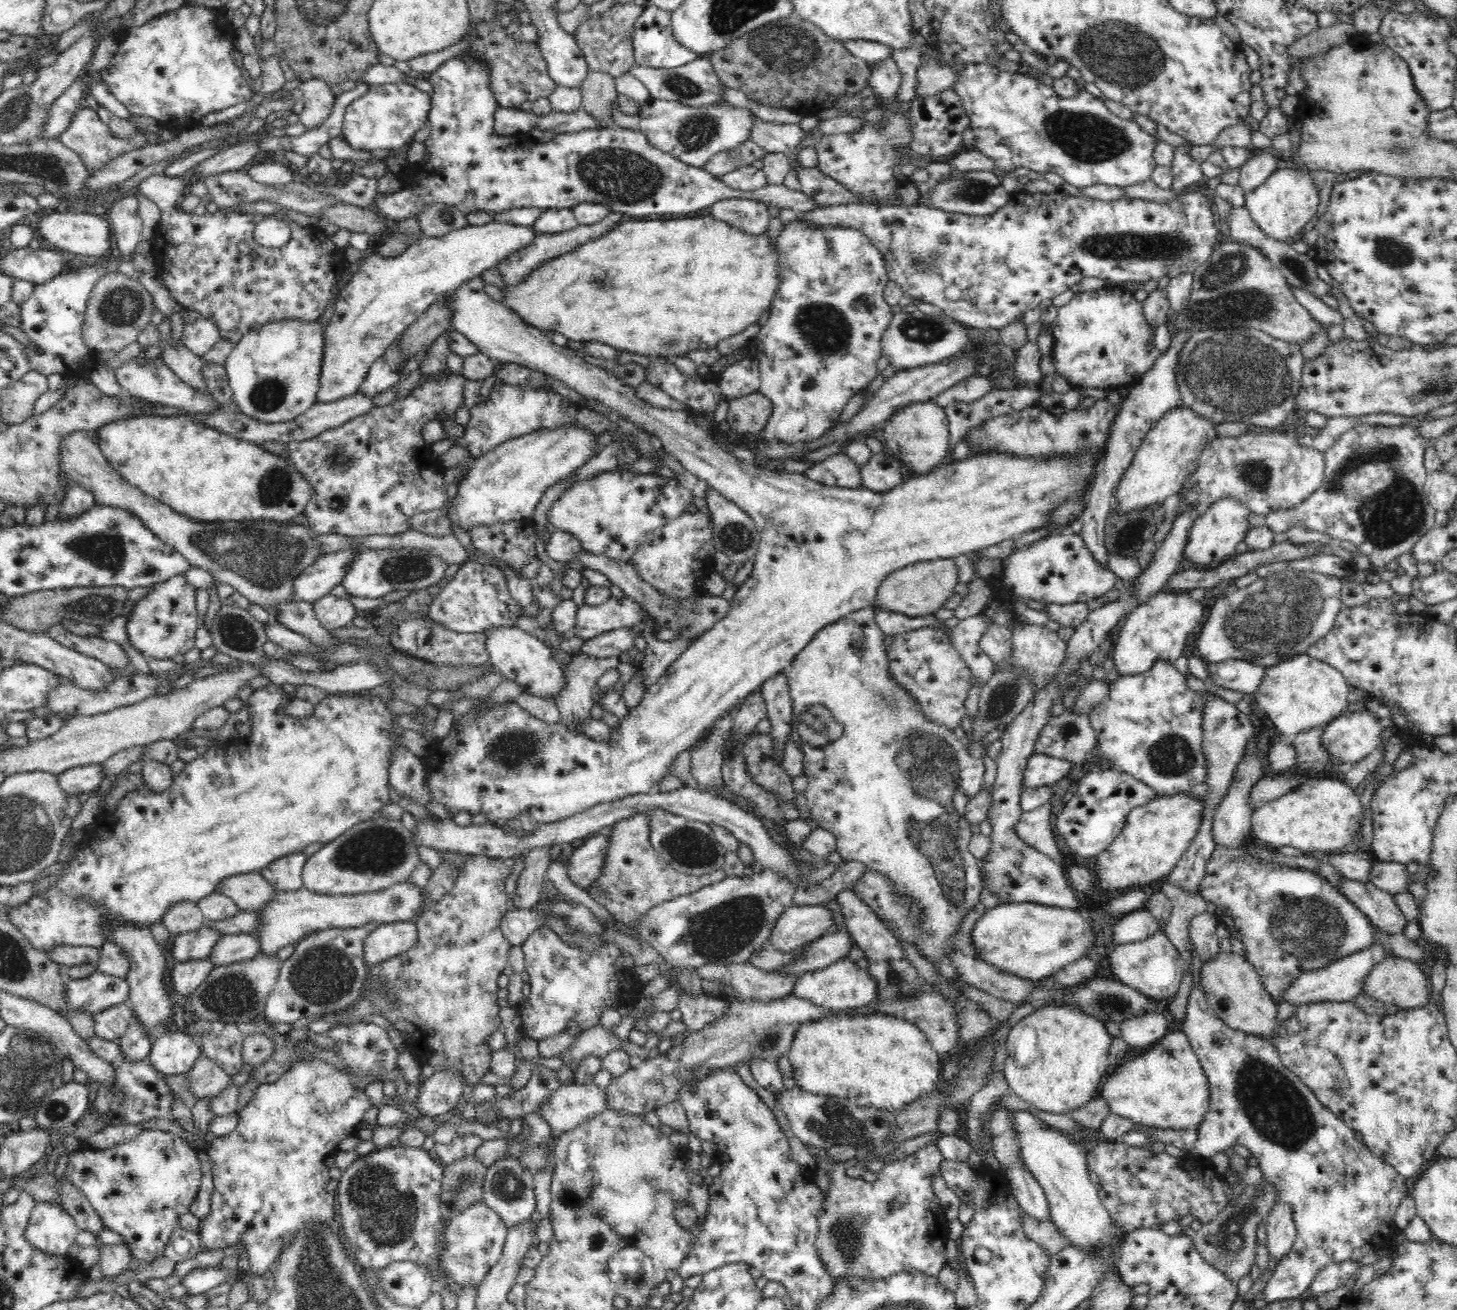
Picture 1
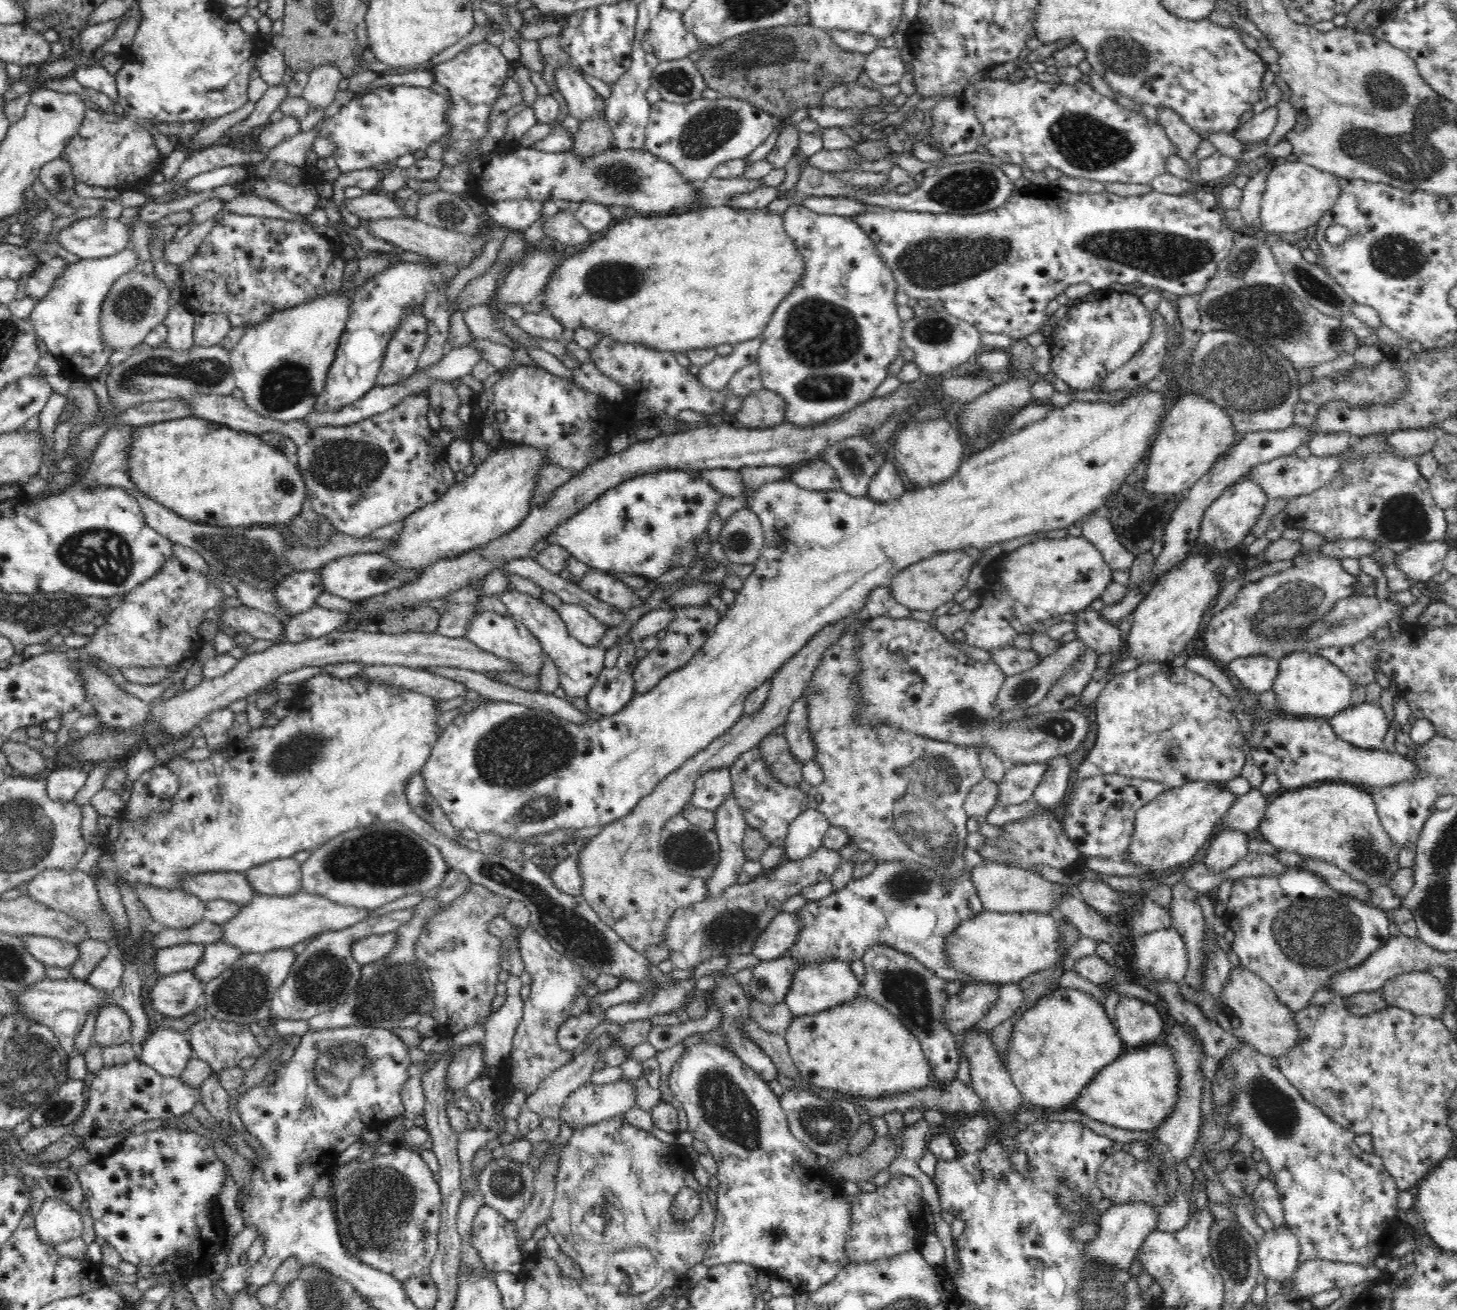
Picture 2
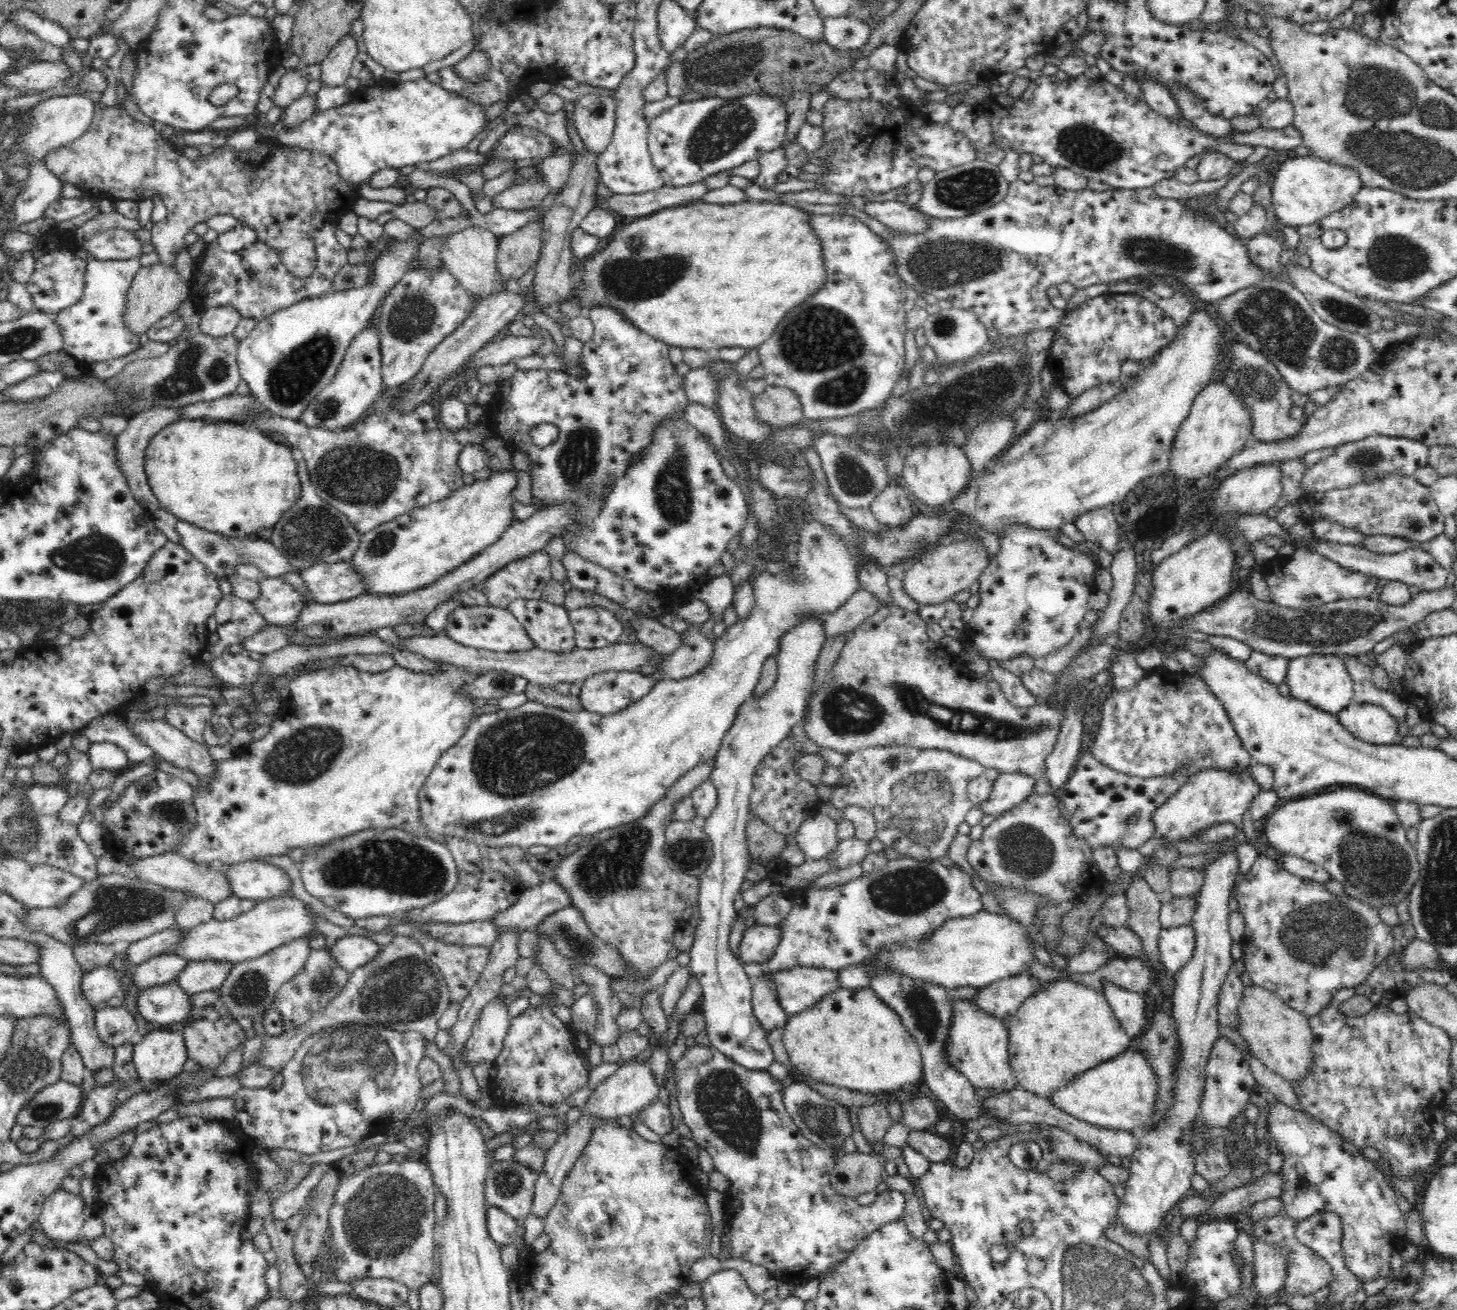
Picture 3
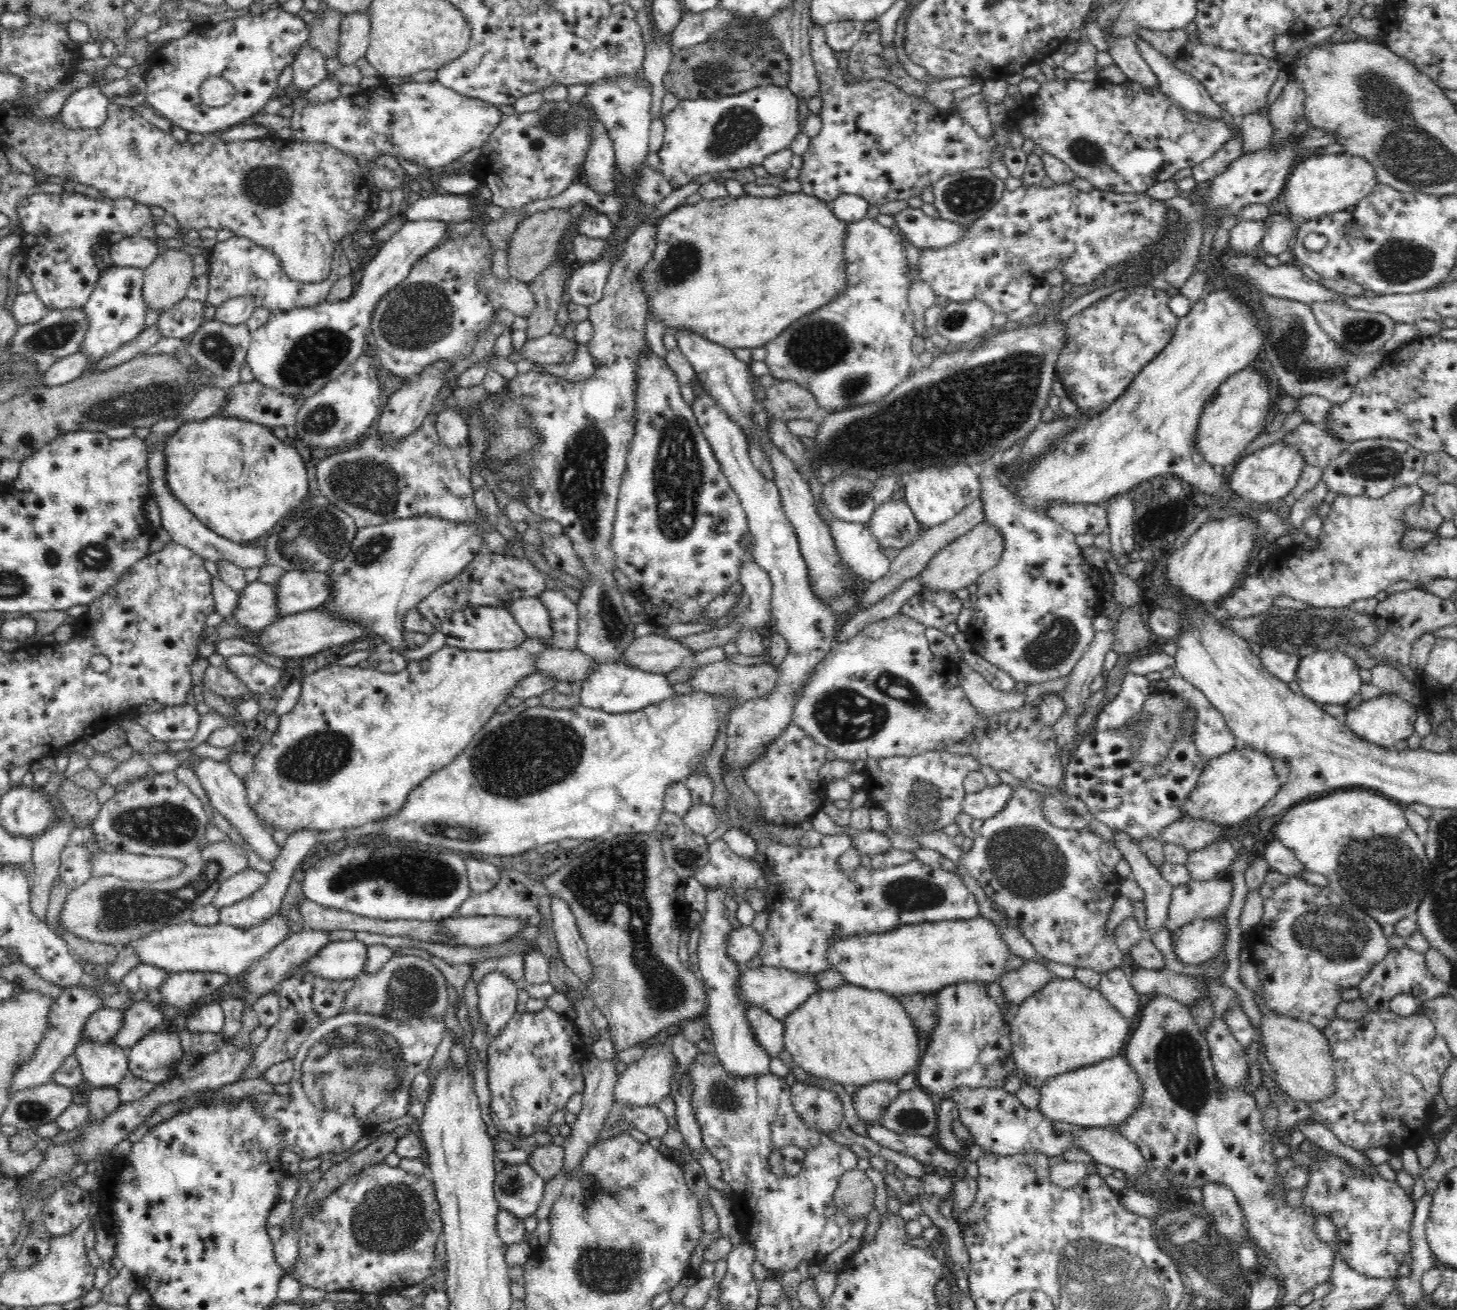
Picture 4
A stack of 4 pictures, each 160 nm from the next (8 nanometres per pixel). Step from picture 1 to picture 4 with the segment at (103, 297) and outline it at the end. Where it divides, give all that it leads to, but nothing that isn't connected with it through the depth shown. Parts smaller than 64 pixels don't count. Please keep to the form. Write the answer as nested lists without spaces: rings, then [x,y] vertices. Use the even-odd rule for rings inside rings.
[[[180,248],[167,249],[164,254],[158,255],[156,260],[144,269],[142,295],[144,295],[147,311],[152,309],[162,314],[162,312],[178,304],[187,296],[188,287],[194,277],[194,255],[190,255]]]

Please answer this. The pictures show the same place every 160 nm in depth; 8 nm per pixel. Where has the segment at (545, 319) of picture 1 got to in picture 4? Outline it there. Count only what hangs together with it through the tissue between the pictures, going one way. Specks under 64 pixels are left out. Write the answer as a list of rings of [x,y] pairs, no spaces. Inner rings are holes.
[[[786,193],[774,197],[753,197],[742,195],[733,197],[726,195],[715,199],[701,198],[696,204],[675,208],[656,222],[656,250],[652,258],[646,262],[644,270],[640,272],[642,289],[646,293],[649,312],[652,312],[666,328],[690,329],[717,345],[729,349],[764,347],[768,342],[778,338],[788,326],[800,320],[806,314],[816,312],[818,308],[832,302],[838,294],[846,290],[846,265],[844,262],[844,244],[846,244],[846,222],[840,220],[827,201],[806,193]]]

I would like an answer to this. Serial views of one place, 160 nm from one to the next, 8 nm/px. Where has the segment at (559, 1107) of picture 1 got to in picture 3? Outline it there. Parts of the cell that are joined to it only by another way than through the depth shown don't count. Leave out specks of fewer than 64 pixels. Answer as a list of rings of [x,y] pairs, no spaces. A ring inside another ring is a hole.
[[[650,1060],[621,1064],[615,1074],[595,1088],[583,1107],[582,1114],[590,1113],[604,1120],[614,1120],[617,1116],[635,1116],[638,1111],[659,1100],[660,1089],[650,1068]]]

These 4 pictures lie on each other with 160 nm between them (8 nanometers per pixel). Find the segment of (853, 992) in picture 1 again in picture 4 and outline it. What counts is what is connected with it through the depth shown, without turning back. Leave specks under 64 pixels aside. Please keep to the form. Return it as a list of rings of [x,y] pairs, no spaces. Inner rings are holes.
[[[746,964],[739,967],[737,980],[738,991],[742,1001],[748,1008],[758,1007],[770,1012],[772,1017],[783,1021],[791,1012],[794,1012],[800,1004],[809,1000],[814,992],[820,991],[813,973],[792,972],[787,969],[779,969],[761,965],[759,968],[750,968]]]

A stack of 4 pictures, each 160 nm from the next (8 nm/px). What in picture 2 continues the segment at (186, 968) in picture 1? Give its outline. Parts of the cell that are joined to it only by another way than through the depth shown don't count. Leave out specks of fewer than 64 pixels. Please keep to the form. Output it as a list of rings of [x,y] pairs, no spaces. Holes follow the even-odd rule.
[[[191,970],[160,976],[153,985],[152,1008],[158,1014],[178,1019],[182,1018],[199,1006],[198,999],[204,993],[205,986]]]

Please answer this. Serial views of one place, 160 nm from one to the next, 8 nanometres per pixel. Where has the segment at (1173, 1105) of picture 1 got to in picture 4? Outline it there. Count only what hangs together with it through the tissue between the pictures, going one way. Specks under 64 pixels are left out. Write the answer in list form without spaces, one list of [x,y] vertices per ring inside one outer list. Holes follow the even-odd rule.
[[[1120,1055],[1050,1077],[1038,1089],[1039,1110],[1043,1115],[1050,1121],[1065,1122],[1080,1128],[1109,1128],[1124,1122],[1138,1108],[1143,1093],[1136,1071]]]

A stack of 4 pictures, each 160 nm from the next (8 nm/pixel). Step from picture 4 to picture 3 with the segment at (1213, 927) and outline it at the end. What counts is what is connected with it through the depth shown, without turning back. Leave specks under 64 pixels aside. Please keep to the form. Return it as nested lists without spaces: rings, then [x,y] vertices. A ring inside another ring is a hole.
[[[1192,925],[1162,929],[1158,940],[1160,960],[1169,974],[1174,974],[1194,956],[1196,933]]]

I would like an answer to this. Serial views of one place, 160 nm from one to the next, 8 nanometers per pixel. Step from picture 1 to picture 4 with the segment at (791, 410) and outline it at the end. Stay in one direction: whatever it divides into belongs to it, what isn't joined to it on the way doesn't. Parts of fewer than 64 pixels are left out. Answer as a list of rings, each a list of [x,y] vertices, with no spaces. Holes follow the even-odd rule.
[[[868,216],[858,222],[846,223],[846,229],[846,290],[834,302],[826,304],[826,308],[804,316],[792,328],[786,328],[786,332],[782,332],[776,340],[765,345],[765,361],[775,380],[792,380],[810,389],[821,413],[831,413],[881,399],[917,366],[917,357],[912,352],[912,338],[916,336],[914,312],[908,302],[911,285],[909,262],[900,237],[890,227]]]

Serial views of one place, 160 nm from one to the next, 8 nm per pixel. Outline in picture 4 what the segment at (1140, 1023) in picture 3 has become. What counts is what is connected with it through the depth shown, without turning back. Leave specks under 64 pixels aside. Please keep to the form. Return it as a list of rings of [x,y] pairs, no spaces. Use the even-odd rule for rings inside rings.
[[[1119,967],[1101,973],[1099,990],[1129,1023],[1140,1010],[1140,996],[1132,987],[1130,976]]]

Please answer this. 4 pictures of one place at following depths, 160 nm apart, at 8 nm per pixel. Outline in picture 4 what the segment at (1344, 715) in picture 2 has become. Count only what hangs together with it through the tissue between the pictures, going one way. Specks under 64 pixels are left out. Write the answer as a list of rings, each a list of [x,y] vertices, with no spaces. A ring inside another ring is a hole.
[[[1392,693],[1391,695],[1382,694],[1362,701],[1356,708],[1348,710],[1343,721],[1354,734],[1366,742],[1392,749],[1396,742],[1407,740],[1409,736],[1415,733],[1416,714],[1414,707],[1410,706],[1406,699]]]

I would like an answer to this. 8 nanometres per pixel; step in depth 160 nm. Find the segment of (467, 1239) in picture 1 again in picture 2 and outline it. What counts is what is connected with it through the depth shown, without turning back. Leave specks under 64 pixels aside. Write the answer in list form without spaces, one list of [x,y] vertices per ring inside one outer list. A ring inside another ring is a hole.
[[[484,1204],[472,1222],[472,1232],[470,1232],[470,1243],[474,1245],[485,1268],[493,1272],[512,1272],[518,1275],[522,1270],[522,1252],[518,1246],[518,1237],[516,1237],[516,1225],[508,1220],[502,1213],[496,1209]]]

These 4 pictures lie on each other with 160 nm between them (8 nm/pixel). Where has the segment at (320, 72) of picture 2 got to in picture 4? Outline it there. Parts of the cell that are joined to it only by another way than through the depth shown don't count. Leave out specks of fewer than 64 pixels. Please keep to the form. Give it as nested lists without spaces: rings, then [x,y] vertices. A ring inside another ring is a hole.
[[[365,11],[345,13],[341,22],[339,58],[342,67],[354,65],[370,47],[370,15]]]

